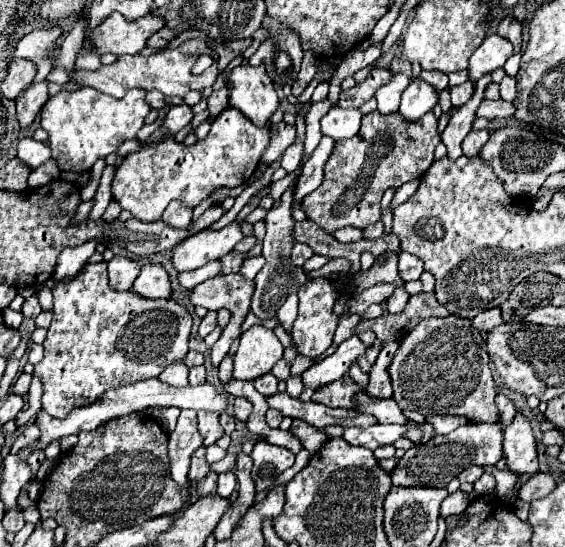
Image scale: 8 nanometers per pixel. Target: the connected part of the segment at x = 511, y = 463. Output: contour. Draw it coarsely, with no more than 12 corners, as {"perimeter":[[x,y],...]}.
{"perimeter":[[516,413],[504,429],[504,457],[514,473],[536,473],[530,421]]}

